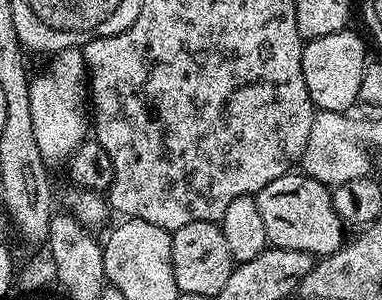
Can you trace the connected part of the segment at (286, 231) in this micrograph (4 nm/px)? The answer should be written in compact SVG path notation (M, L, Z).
M302 172L272 180L256 197L267 243L279 250L299 250L315 256L335 254L344 244L344 223L330 199L331 191Z

